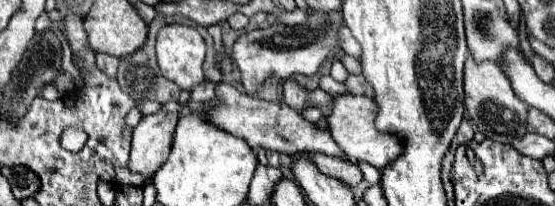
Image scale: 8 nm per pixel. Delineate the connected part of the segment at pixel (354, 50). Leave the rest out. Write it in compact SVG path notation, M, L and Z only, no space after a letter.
M347 27L341 29L341 37L343 37L343 49L345 49L345 53L351 55L351 57L355 57L355 59L359 59L361 57L361 45L353 39L353 35L351 35L351 31Z

